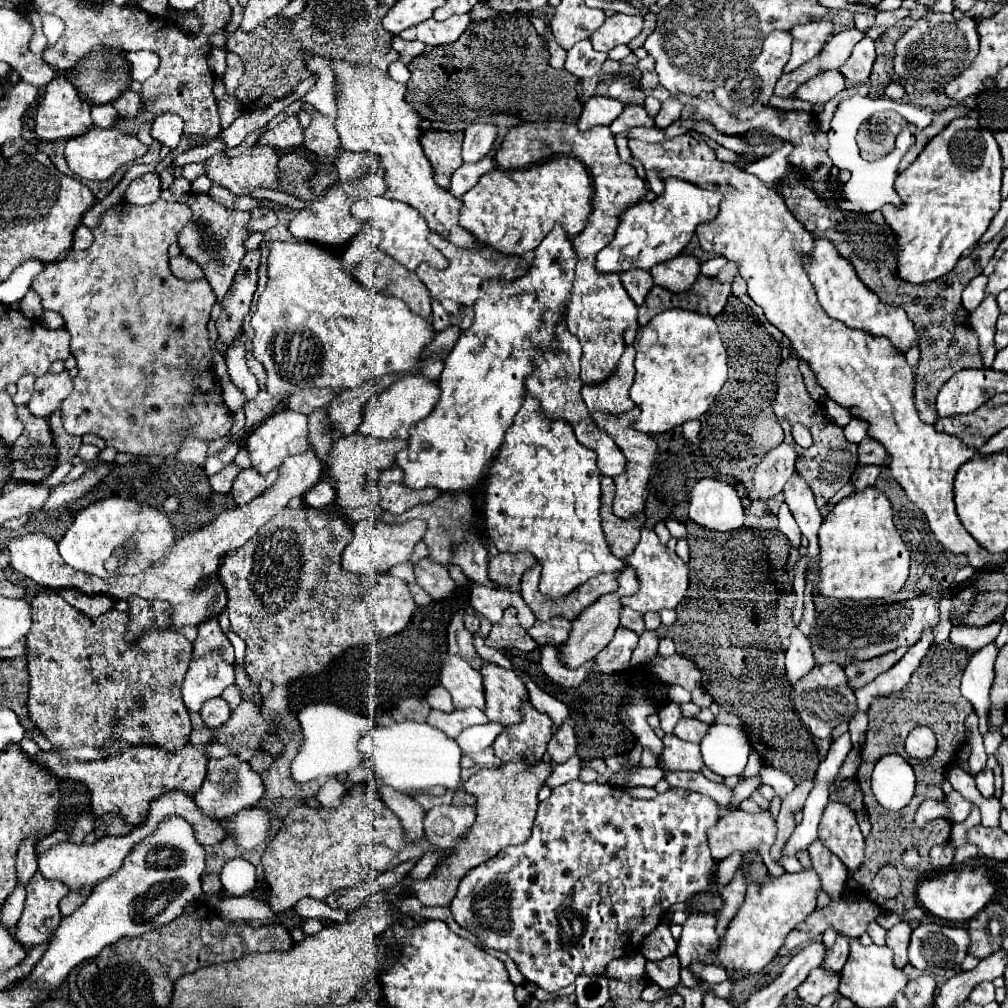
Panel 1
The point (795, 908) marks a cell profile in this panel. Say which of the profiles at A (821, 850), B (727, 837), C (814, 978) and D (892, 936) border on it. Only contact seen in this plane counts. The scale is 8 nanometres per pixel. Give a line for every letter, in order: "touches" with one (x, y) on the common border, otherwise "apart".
A: touches (819, 877)
B: touches (778, 876)
C: apart
D: apart

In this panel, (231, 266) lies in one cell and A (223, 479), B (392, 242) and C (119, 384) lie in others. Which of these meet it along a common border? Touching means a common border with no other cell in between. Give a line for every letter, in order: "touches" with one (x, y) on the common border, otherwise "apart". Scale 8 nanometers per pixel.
A: apart
B: apart
C: touches (186, 205)

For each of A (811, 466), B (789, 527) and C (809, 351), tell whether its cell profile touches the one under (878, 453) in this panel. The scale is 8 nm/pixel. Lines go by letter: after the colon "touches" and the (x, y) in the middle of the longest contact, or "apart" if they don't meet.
A: touches (857, 455)
B: apart
C: touches (882, 445)

